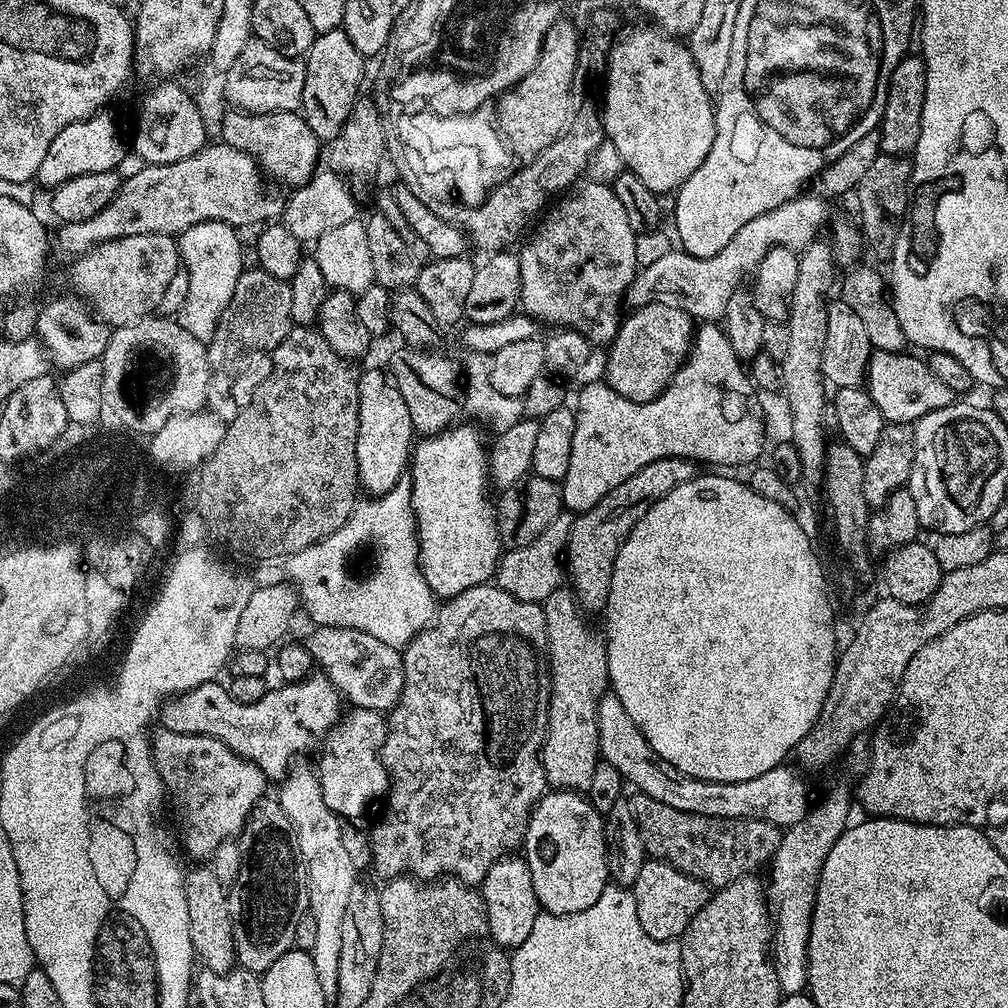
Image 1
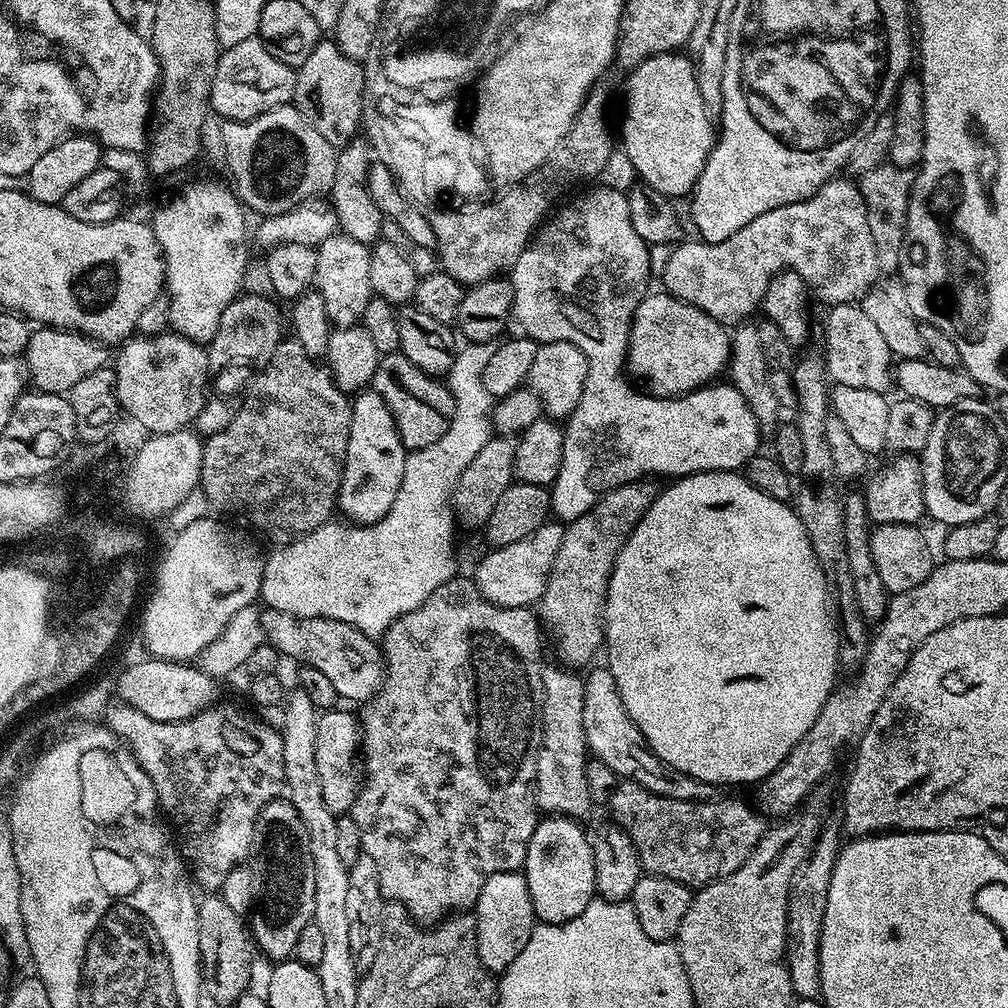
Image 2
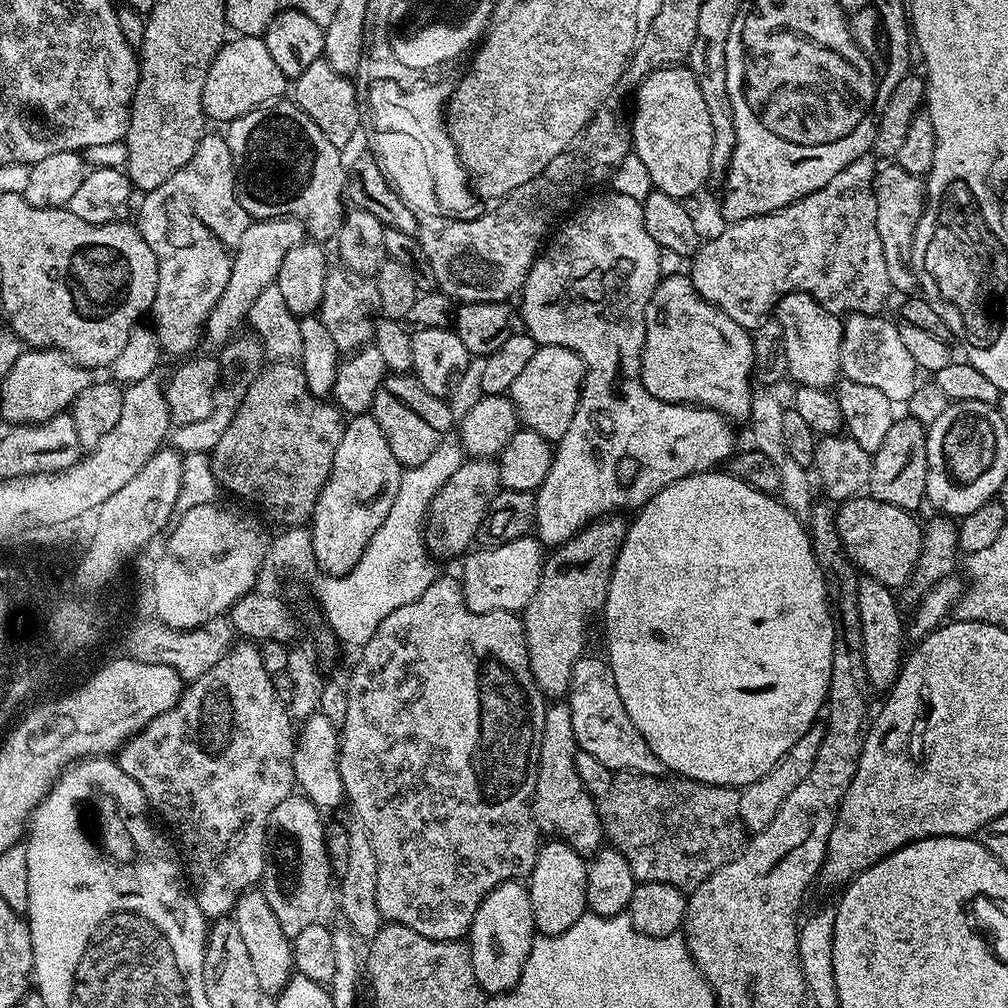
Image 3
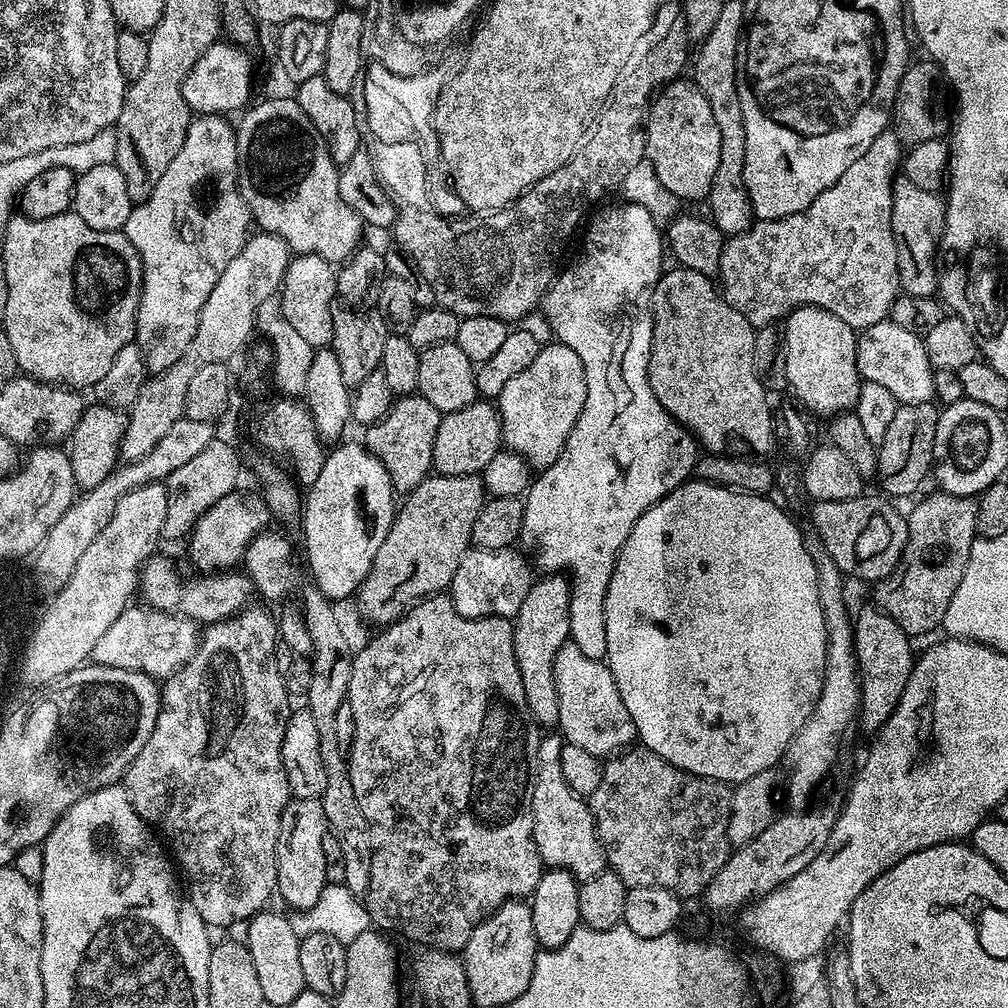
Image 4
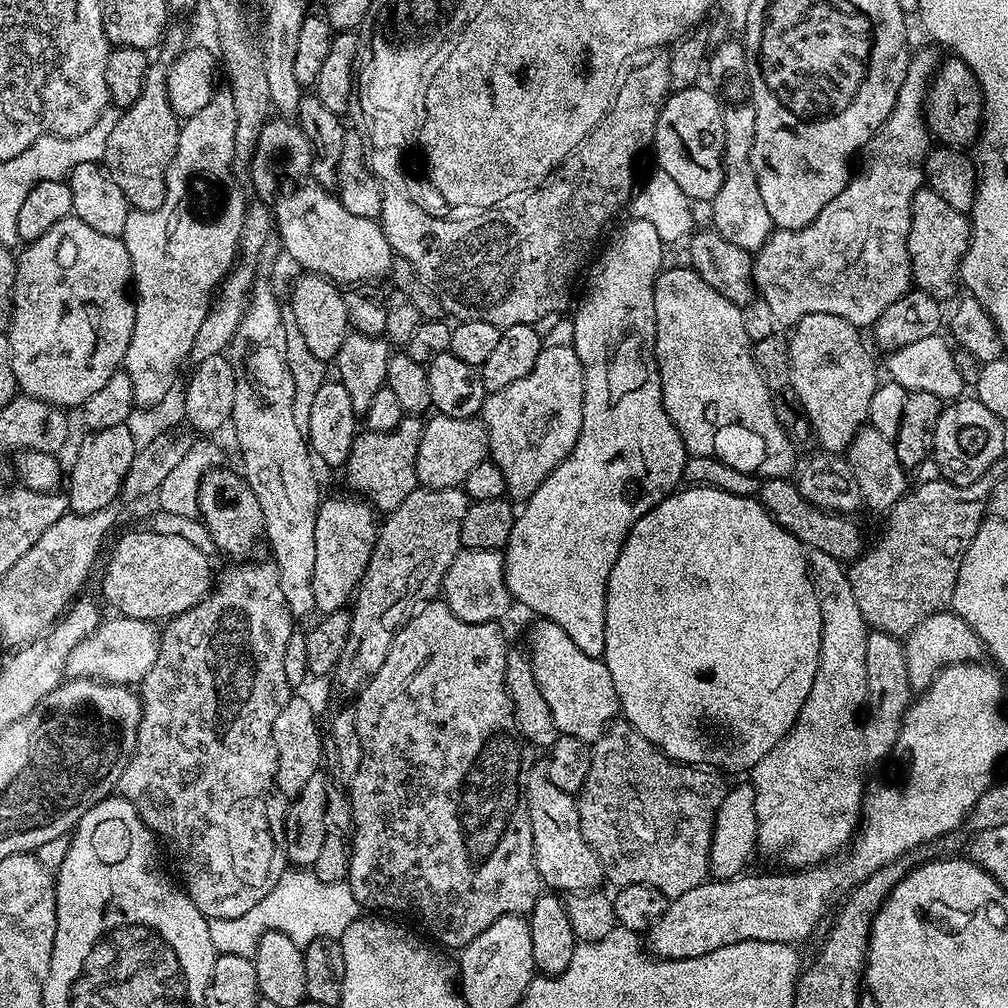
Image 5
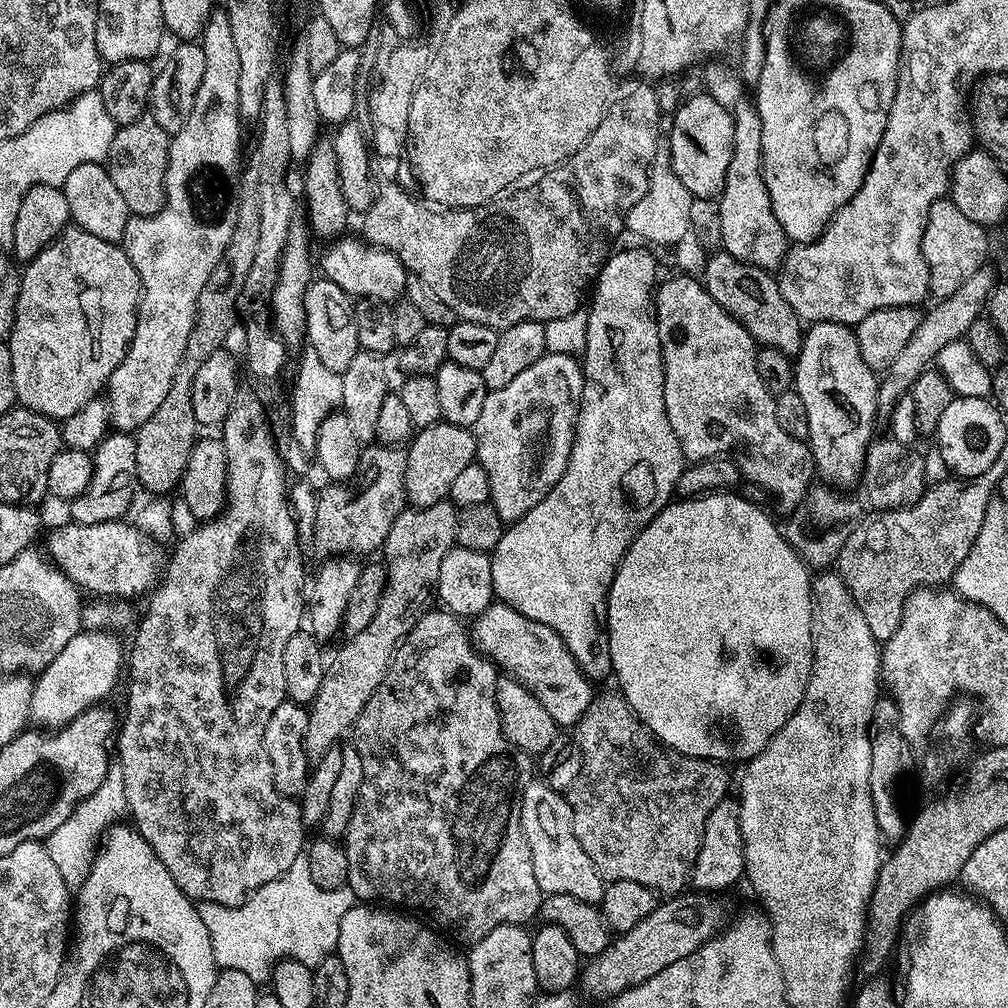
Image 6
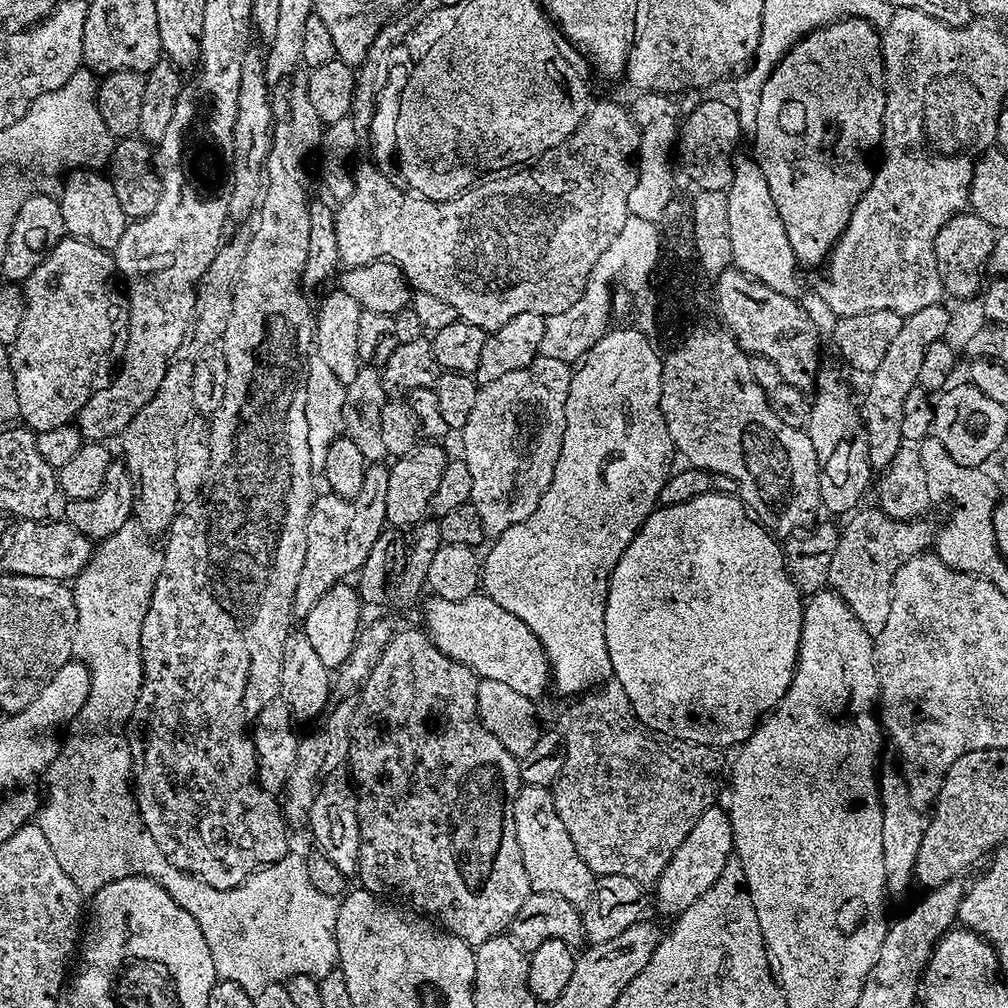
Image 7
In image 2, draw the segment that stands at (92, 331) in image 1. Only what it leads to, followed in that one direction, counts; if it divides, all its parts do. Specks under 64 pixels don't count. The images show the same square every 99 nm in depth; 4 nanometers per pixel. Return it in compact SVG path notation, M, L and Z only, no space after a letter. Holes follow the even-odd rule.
M40 326L35 329L26 346L22 360L27 367L27 379L33 389L42 392L67 394L86 374L105 367L110 360L109 349L80 332L68 332L65 328Z

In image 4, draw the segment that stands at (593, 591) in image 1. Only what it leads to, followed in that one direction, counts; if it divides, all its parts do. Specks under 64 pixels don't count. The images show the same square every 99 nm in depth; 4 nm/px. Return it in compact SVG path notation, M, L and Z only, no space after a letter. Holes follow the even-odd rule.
M544 574L541 577L541 580L540 577L533 579L530 590L526 594L526 599L522 601L522 606L514 617L512 633L514 634L514 658L518 662L518 674L522 674L522 690L526 690L528 714L541 729L552 730L560 723L560 715L558 714L558 686L554 678L554 662L556 661L558 650L570 636L568 607L570 606L572 589L567 575Z

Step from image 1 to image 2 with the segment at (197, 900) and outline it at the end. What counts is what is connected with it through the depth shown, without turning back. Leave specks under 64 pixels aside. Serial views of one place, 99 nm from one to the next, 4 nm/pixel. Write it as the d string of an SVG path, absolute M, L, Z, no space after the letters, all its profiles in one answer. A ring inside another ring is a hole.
M208 894L205 900L201 899L196 905L198 914L198 946L200 947L200 966L202 969L202 988L212 1000L220 1004L235 1005L239 996L249 991L248 983L252 980L252 952L254 945L250 939L249 929L246 927L245 917L239 916L230 906L226 906L223 895Z

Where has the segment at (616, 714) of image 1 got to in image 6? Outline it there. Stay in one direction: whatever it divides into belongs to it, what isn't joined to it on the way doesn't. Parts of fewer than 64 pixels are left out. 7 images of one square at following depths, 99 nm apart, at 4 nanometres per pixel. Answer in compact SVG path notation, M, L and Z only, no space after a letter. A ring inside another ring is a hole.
M492 603L482 615L470 624L470 635L476 648L496 665L501 673L513 676L546 710L550 718L564 730L571 729L580 721L590 706L594 695L593 681L574 662L570 650L558 638L550 626L518 614L509 604Z

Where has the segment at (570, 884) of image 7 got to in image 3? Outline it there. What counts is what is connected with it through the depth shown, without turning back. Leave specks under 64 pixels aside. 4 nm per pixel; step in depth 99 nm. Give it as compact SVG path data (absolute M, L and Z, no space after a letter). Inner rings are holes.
M566 702L549 703L544 709L544 725L540 735L532 817L536 820L537 829L545 837L562 840L581 856L588 858L600 851L605 835L597 801L582 786L582 778L578 778L577 751L570 706Z

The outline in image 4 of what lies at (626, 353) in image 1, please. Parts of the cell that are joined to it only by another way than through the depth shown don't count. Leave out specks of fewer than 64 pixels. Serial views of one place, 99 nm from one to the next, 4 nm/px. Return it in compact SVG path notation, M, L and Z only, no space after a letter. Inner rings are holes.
M678 266L674 270L663 273L656 283L655 290L652 291L652 345L650 346L650 362L648 363L648 381L654 390L654 398L658 398L658 402L662 402L665 410L683 428L687 428L696 437L699 447L709 453L717 453L721 449L719 448L720 440L726 439L727 436L737 436L742 443L749 444L756 451L753 453L756 454L768 454L764 452L772 452L775 448L778 448L778 437L774 427L774 412L773 409L772 412L768 409L768 398L770 396L755 372L752 351L754 350L756 333L757 329L752 327L752 323L742 314L738 314L738 310L734 310L734 306L727 304L723 295L718 291L717 285L709 277L698 274L698 270Z

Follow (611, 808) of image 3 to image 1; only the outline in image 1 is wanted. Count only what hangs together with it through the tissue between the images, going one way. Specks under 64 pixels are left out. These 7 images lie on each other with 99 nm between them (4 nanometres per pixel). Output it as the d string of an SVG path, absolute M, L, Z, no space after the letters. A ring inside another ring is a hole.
M643 794L635 798L634 811L644 839L645 853L651 859L682 870L682 874L701 880L712 890L724 888L743 876L751 876L760 870L756 868L763 869L780 845L781 829L769 820L710 818L706 814L686 814L682 810L674 810L674 806L654 802L654 798Z

